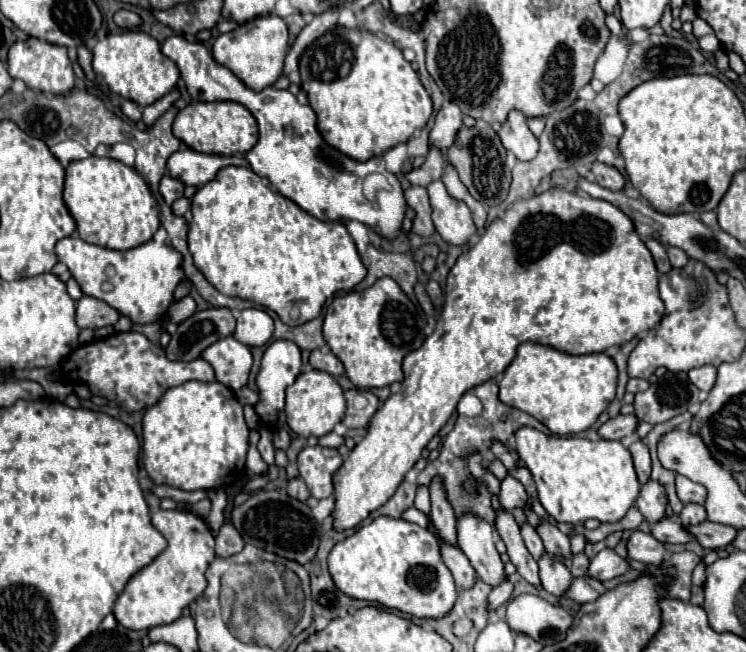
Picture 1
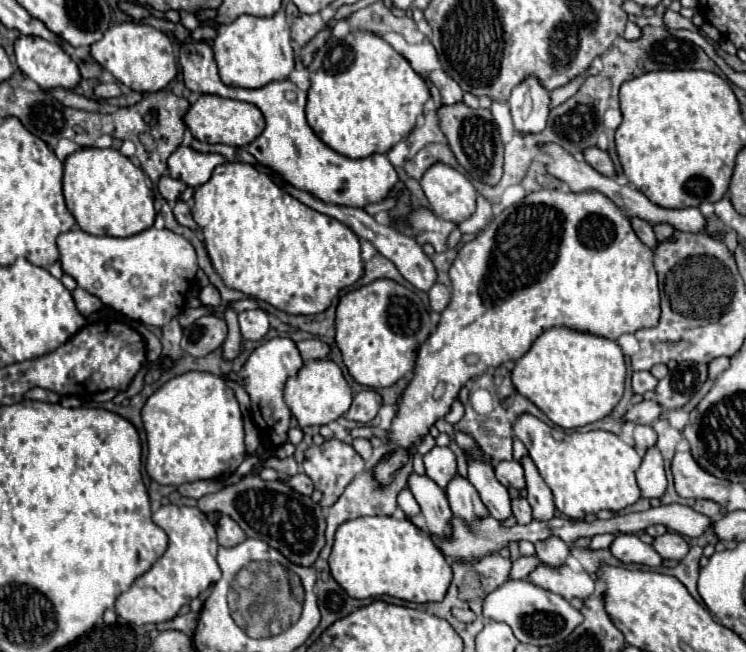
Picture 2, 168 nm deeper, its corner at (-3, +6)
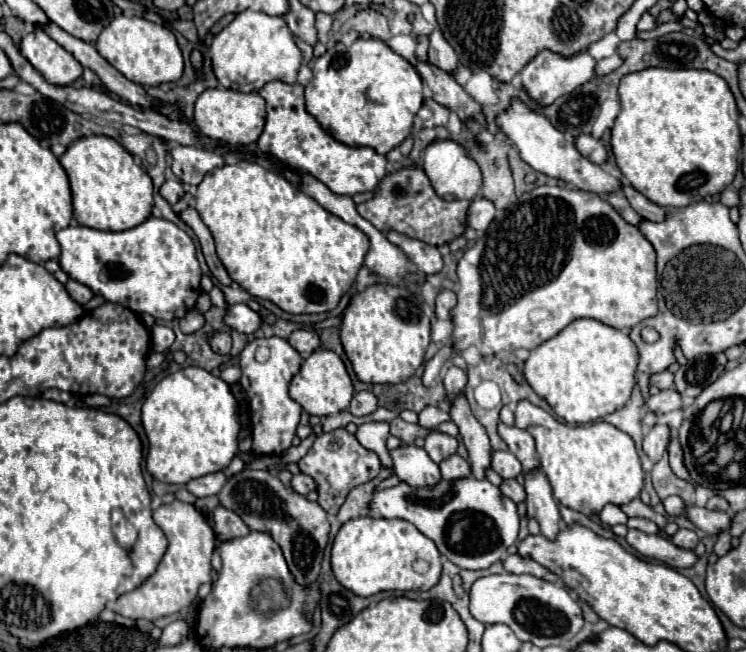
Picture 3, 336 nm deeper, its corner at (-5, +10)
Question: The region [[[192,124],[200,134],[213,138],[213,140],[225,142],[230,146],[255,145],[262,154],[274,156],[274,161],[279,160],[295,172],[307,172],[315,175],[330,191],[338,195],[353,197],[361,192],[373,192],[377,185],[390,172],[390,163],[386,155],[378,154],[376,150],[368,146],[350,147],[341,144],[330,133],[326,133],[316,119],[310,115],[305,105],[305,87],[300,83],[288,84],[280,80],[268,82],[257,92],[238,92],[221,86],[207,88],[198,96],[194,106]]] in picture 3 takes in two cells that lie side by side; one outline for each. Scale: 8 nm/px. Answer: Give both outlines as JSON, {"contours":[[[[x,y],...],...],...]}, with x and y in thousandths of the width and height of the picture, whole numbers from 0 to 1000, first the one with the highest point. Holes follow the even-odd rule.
{"contours":[[[[375,123],[359,126],[346,140],[357,158],[357,189],[350,209],[342,218],[351,236],[367,239],[395,264],[422,268],[442,293],[473,302],[484,294],[500,294],[523,264],[517,238],[507,236],[493,224],[469,225],[457,221],[437,204],[409,161],[409,133],[402,127],[386,129]]],[[[294,132],[277,135],[265,147],[257,190],[277,212],[322,225],[342,222],[354,199],[357,178],[357,158],[346,140],[327,143]]]]}

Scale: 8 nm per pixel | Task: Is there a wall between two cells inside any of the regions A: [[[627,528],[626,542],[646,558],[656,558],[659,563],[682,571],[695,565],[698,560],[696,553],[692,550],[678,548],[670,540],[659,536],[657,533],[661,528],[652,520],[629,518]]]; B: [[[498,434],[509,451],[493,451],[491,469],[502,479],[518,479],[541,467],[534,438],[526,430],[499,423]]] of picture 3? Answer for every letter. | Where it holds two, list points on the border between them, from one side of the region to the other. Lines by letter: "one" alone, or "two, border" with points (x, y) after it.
A: two, border (628, 529), (635, 528), (646, 533), (656, 533)
B: two, border (509, 450), (520, 463), (521, 475)

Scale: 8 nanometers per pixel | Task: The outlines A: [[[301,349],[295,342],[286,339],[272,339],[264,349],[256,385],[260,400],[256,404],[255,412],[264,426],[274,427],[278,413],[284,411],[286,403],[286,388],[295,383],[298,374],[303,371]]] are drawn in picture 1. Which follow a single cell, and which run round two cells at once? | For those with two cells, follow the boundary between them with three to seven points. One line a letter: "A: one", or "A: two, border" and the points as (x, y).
A: one

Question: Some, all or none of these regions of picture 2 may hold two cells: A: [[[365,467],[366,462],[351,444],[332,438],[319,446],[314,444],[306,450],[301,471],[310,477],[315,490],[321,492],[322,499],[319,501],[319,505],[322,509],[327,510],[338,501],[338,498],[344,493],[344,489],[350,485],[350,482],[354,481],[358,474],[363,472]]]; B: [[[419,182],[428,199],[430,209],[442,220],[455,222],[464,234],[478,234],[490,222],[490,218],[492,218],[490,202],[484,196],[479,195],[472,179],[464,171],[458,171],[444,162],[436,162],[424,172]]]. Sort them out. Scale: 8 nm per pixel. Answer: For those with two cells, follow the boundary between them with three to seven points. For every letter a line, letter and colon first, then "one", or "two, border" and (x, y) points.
A: one
B: two, border (479, 195), (475, 200), (473, 212), (457, 225)

